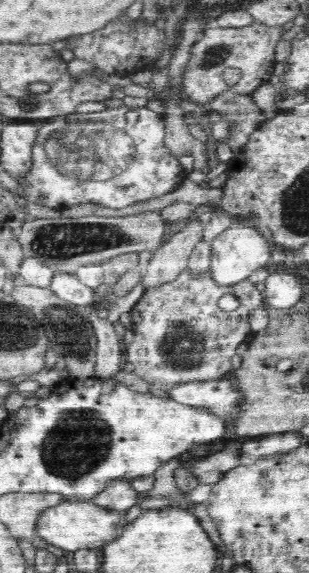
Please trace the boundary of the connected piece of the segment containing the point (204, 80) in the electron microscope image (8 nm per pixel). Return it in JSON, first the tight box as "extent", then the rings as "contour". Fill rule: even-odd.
{"extent":[180,21,293,106],"contour":[[[256,21],[240,28],[222,28],[214,23],[209,24],[203,30],[204,37],[190,47],[190,58],[181,78],[180,93],[183,98],[196,105],[207,106],[228,87],[232,87],[238,94],[251,95],[261,84],[269,82],[277,63],[274,59],[276,44],[280,42],[281,34],[292,26],[293,22],[282,26],[266,26]],[[228,68],[238,68],[242,73],[234,86],[228,86],[222,77]]]}

